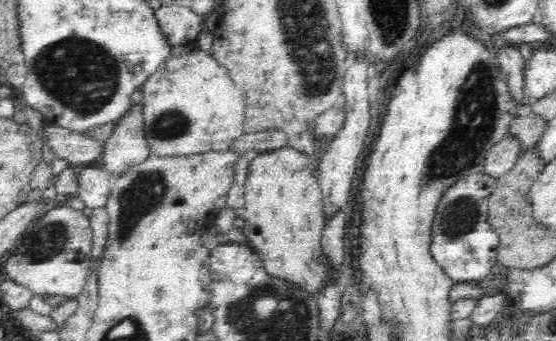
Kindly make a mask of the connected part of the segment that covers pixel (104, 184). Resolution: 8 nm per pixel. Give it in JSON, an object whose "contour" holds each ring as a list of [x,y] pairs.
{"contour":[[[84,167],[78,176],[77,195],[87,208],[103,208],[112,187],[112,177],[104,168]]]}

